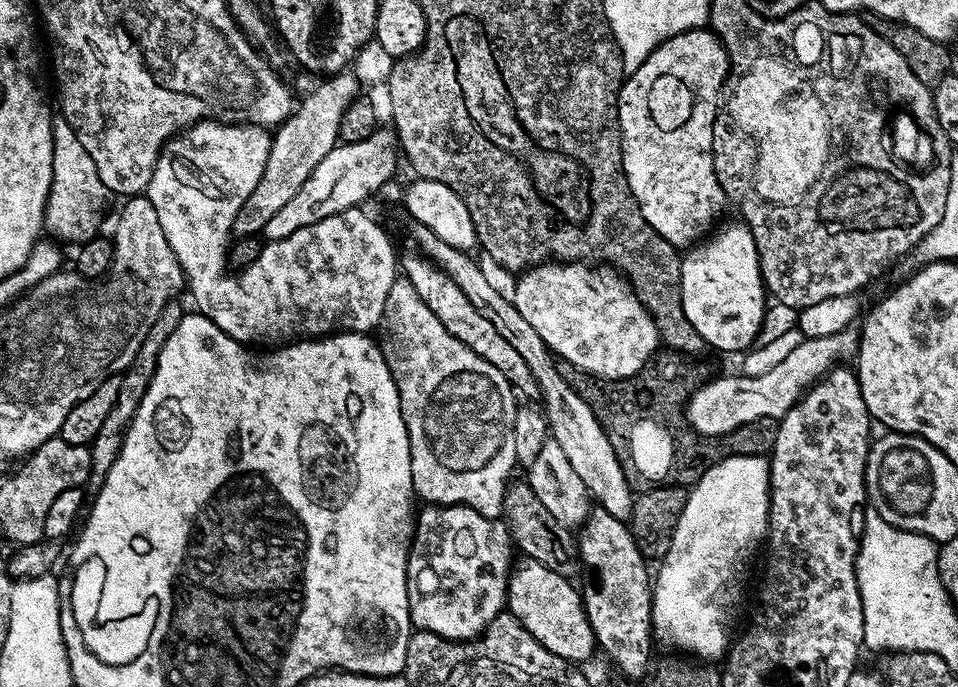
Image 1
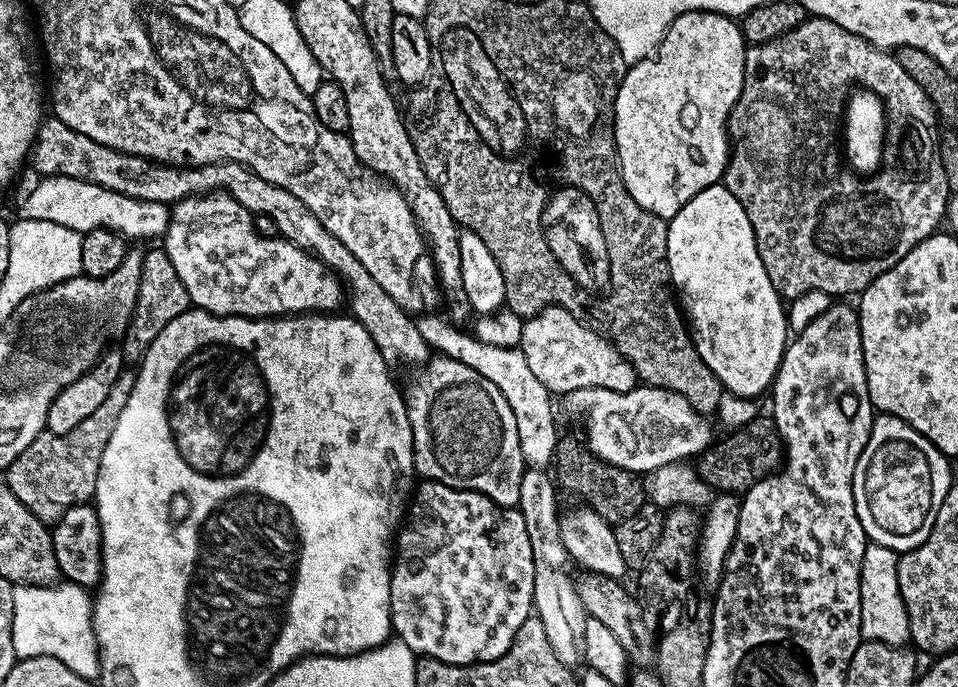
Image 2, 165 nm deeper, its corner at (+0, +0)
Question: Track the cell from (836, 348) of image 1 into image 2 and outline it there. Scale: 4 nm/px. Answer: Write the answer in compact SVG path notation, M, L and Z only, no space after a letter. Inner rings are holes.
M637 386L626 390L625 392L615 392L614 390L606 390L605 388L583 388L582 390L574 390L573 392L563 393L562 400L564 400L564 408L572 416L581 416L584 419L583 435L586 437L587 448L598 459L607 464L613 464L626 471L635 472L637 474L651 474L658 470L659 467L666 466L670 463L678 463L680 461L687 461L691 458L697 457L700 453L708 448L709 444L713 441L712 428L708 425L709 417L705 413L699 412L694 406L690 406L690 402L686 398L682 398L682 394L671 392L666 389L649 388L647 386Z

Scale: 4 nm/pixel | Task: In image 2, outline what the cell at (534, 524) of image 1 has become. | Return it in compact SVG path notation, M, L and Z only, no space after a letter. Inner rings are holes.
M587 571L580 575L582 576L575 577L576 593L584 604L585 613L591 619L604 623L611 630L614 638L618 638L618 642L622 642L622 650L626 650L629 661L637 669L651 669L656 663L656 640L653 629L651 632L647 622L644 621L644 612L640 609L641 601L639 599L636 601L620 585L621 581L617 577Z

